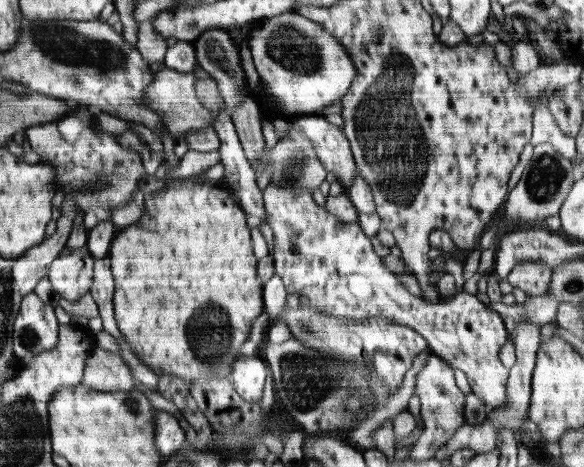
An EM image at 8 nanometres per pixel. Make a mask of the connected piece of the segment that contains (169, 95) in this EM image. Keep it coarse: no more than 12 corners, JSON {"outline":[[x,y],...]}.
{"outline":[[161,68],[144,95],[173,139],[213,127],[193,73]]}

